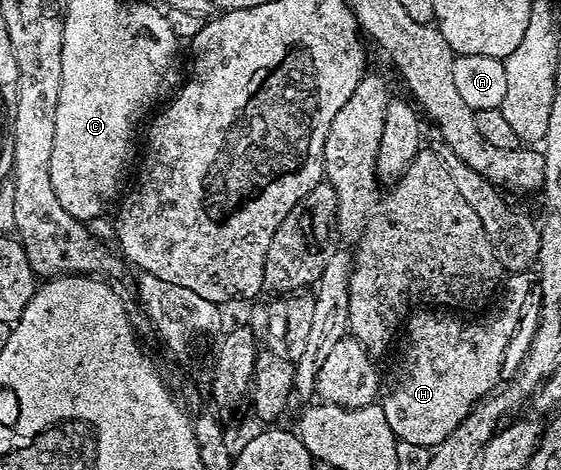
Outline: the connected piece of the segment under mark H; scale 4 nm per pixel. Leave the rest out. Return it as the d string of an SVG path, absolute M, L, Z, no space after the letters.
M529 277L512 280L513 291L506 293L501 308L490 319L460 319L457 315L444 315L441 309L418 309L409 316L403 331L405 356L401 359L401 372L393 388L384 392L379 403L383 417L387 417L387 425L391 425L398 439L430 449L437 447L448 435L455 433L457 426L482 399L494 394L502 386L501 369L509 343L516 335L528 336L534 330L534 319L541 305L540 286L534 280L532 283L525 278Z

